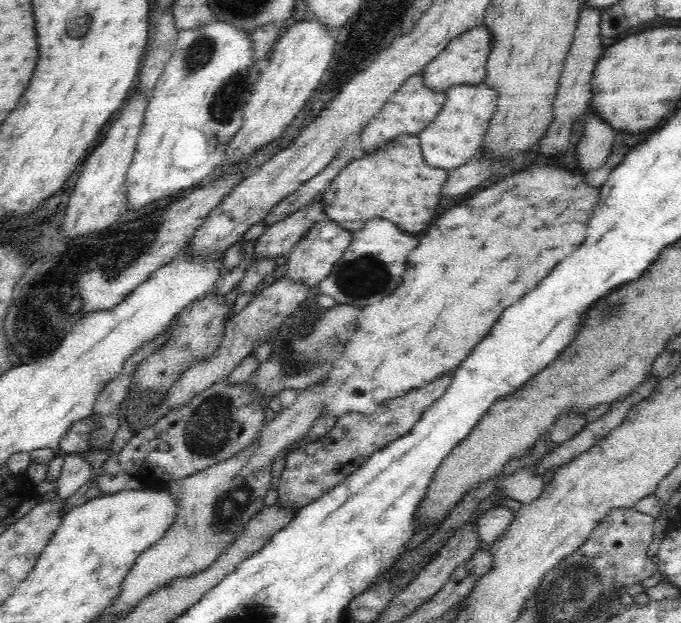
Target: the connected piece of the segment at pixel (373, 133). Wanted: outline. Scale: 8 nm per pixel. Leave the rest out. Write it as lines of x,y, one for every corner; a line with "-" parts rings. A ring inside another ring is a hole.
420,75
409,77
404,82
404,85
396,90
385,101
385,104
373,114
372,120
361,129
362,150
366,154
370,154
370,152
375,152
380,147
383,147
395,136
420,134
421,129
424,129
437,113
440,112
444,100
444,92
434,92
426,88
422,83

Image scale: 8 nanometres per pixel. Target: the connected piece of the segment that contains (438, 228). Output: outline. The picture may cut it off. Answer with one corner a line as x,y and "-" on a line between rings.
534,164
534,166
526,168
524,172
516,172
512,176
498,180
490,188
484,188
476,196
466,198
464,202
460,202
460,204
452,206
448,212
444,212
428,228
426,238
420,240
420,244
408,254
408,270
402,278
402,284
396,288
396,292
392,296
384,298
382,302
378,302
374,306
366,306
362,310
356,334
348,340
346,348
342,348
338,352
340,360
338,358
332,360
334,368
332,368
330,376
326,376
328,384
322,384
322,386
332,386
336,382
342,382
342,388
338,390
338,394
334,393
334,395
346,396
346,398
344,398
344,402
334,402
334,404
328,402
326,414
336,414
340,418
350,412
372,415
384,402
396,399
405,392
415,390
415,388
438,379
439,376
453,372
468,356
470,350
488,334
493,324
496,324
496,318
500,316
500,312
504,312
504,308
512,306
520,296
524,296
532,288
536,288
536,284
540,284
540,280
548,274
548,268
552,268
552,264
558,264
560,260
564,260
564,256
568,256
568,252
572,252
572,248
576,248
576,244
580,244
580,240
584,240
584,220
588,220
588,212
592,212
592,204
596,204
596,192
600,192
600,188
588,186
582,176
572,174
568,168
562,168
558,164

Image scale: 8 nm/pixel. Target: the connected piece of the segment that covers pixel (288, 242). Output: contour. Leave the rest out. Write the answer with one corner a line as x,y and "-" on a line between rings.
322,200
314,204
311,204
306,210
298,209
296,212
290,213
287,217
284,217
281,221
272,223
264,231
262,235
257,239
257,245
255,246
255,258
252,260
254,262
256,259
261,259
264,257
270,257
275,259
277,256
287,255
293,248
293,245
304,237
304,234
308,232
312,226
318,223
316,218
324,217
324,210
321,208

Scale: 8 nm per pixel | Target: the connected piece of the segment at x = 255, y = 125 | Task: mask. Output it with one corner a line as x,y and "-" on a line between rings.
314,19
289,22
283,30
286,34
282,34
265,63
262,63
257,84
241,109
241,126
226,144
226,158
230,164
246,160
260,146
282,134
282,130
290,125
312,92
318,88
320,78
334,56
337,33
329,34

